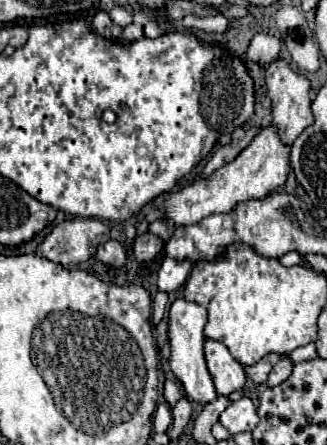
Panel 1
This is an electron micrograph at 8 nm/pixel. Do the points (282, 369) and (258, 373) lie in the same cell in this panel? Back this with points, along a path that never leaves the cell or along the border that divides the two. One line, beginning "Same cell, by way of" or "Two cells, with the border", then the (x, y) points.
Two cells, with the border (265, 386), (267, 384), (267, 378), (269, 377), (270, 371), (274, 368), (274, 365), (276, 365), (276, 363), (280, 360), (280, 356)

